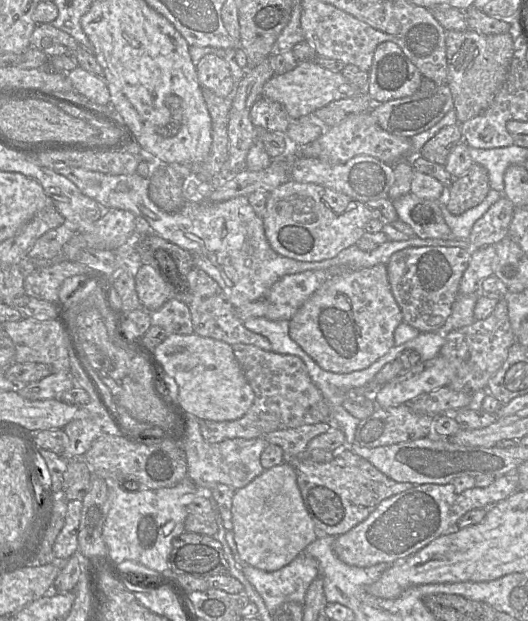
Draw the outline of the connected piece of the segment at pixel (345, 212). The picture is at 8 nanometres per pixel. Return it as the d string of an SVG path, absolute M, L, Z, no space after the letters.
M288 180L269 192L262 216L265 236L271 248L283 257L309 263L331 259L344 249L356 245L366 232L365 226L370 219L371 210L364 203L317 184L293 180Z

